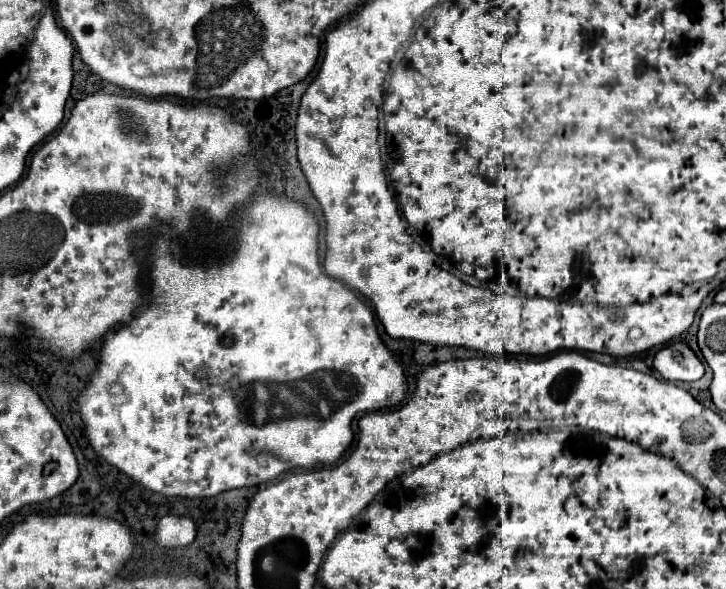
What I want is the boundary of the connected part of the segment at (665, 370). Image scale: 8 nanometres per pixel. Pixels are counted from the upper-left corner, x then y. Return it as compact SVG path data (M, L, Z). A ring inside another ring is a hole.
M674 342L658 350L654 368L670 382L694 382L704 376L704 364L686 342Z

